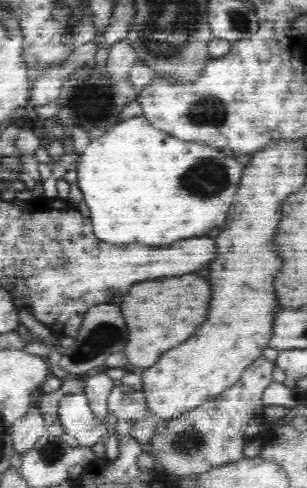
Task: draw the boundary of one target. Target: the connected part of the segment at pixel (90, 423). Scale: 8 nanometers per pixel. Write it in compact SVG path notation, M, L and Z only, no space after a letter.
M83 392L62 398L57 413L66 434L74 436L80 447L92 447L96 442L105 442L108 438L105 437L107 422L95 418Z

